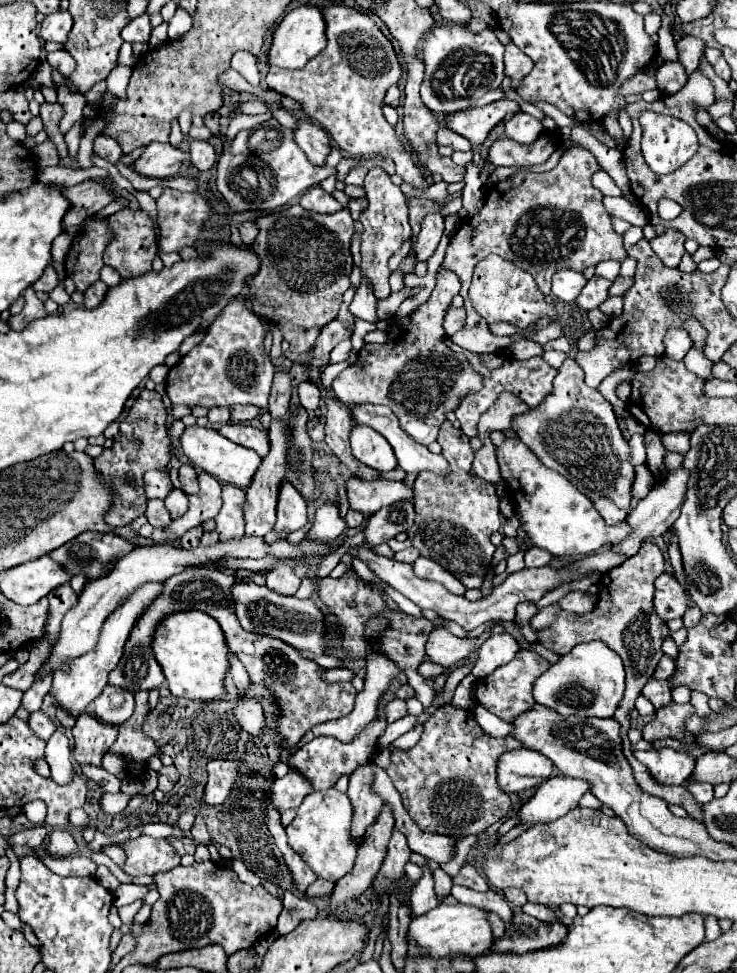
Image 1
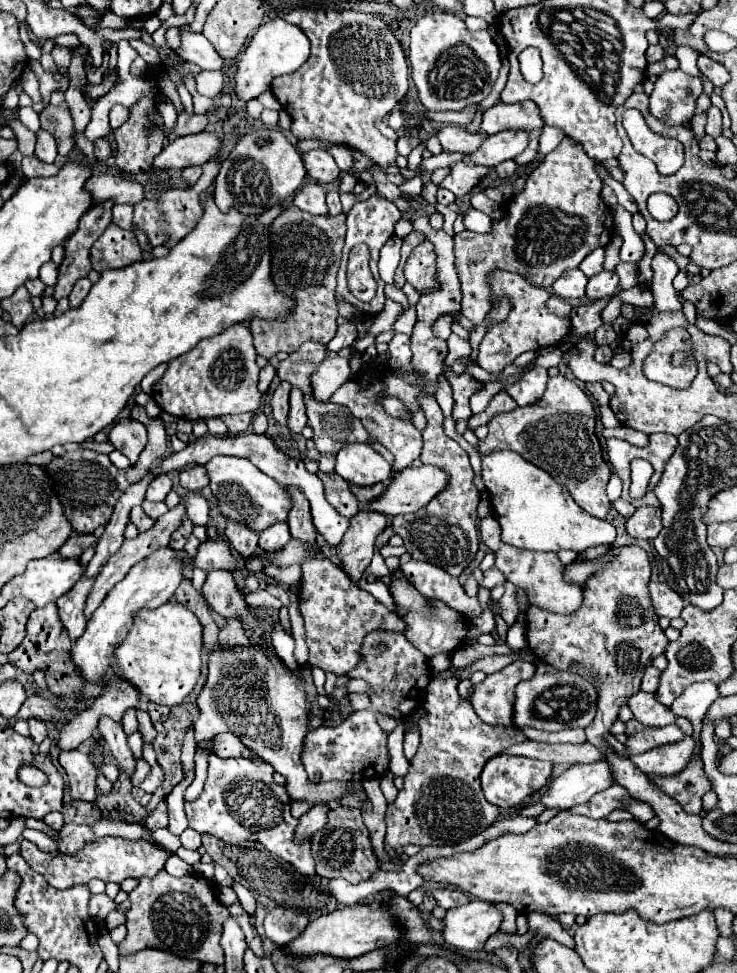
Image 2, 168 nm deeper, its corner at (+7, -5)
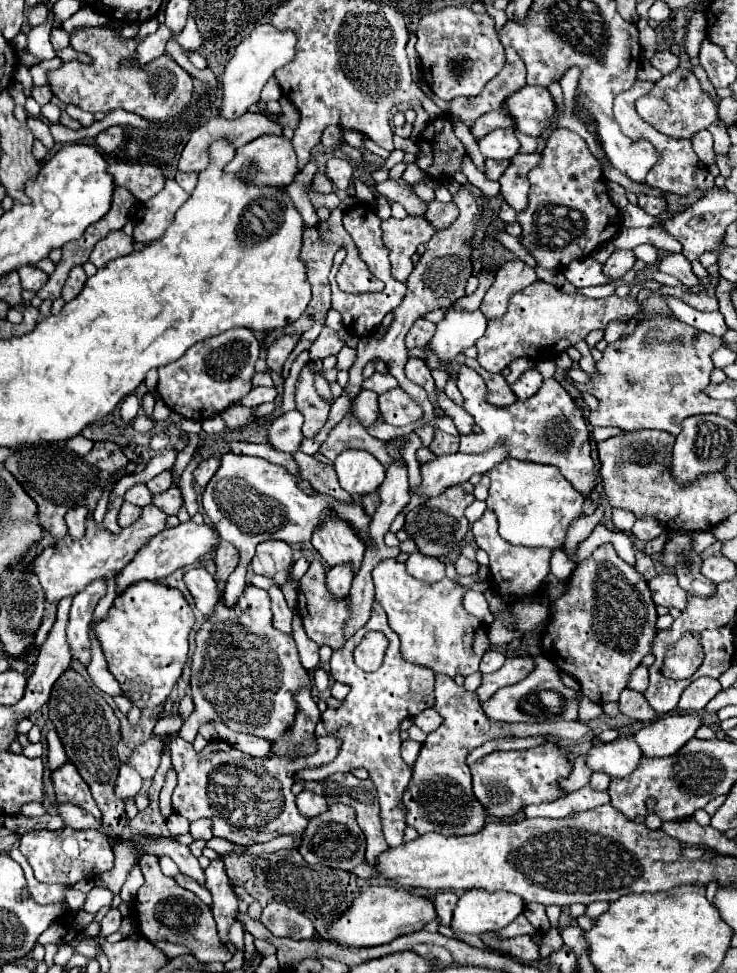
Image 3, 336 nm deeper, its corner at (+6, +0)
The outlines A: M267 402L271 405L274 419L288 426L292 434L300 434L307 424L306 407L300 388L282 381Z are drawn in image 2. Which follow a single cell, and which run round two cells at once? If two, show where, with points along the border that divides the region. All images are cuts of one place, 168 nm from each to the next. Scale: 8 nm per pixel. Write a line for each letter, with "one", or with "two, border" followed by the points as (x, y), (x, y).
A: two, border (292, 386), (288, 396), (289, 411), (286, 421), (287, 425)

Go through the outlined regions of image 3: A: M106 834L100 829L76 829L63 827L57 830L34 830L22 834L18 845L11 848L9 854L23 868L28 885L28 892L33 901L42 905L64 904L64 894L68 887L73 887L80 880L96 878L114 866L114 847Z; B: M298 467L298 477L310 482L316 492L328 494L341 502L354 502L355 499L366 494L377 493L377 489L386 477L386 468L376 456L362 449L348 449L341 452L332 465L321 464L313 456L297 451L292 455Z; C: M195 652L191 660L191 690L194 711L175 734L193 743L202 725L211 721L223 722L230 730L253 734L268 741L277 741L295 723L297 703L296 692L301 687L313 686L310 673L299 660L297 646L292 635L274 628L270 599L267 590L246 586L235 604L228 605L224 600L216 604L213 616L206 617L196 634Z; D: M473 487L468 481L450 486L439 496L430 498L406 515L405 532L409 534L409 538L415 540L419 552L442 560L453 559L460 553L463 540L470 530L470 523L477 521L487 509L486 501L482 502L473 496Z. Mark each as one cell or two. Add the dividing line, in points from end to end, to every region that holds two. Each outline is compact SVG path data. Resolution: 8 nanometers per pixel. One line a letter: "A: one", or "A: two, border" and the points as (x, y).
A: two, border (18, 845), (18, 850), (26, 859), (37, 879), (47, 883), (63, 883), (68, 886)
B: two, border (332, 464), (338, 483), (355, 498)
C: one
D: two, border (475, 500), (463, 512), (470, 522)

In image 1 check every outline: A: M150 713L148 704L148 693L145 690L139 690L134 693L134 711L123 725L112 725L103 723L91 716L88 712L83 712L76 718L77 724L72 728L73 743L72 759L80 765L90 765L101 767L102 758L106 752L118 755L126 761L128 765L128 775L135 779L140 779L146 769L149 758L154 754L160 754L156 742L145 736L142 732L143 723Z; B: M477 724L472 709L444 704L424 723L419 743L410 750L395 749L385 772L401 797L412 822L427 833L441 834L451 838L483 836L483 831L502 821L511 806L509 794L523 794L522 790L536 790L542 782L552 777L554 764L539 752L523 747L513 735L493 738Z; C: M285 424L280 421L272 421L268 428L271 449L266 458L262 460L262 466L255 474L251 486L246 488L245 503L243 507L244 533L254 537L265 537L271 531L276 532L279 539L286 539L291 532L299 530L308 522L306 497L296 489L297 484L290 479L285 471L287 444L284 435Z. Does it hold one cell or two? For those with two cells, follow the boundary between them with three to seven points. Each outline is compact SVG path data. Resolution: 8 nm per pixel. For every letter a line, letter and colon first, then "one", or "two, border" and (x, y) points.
A: two, border (118, 725), (117, 736), (108, 751)
B: two, border (522, 747), (504, 752), (496, 761), (496, 783), (508, 795)
C: two, border (287, 478), (282, 482), (278, 490), (273, 530)

